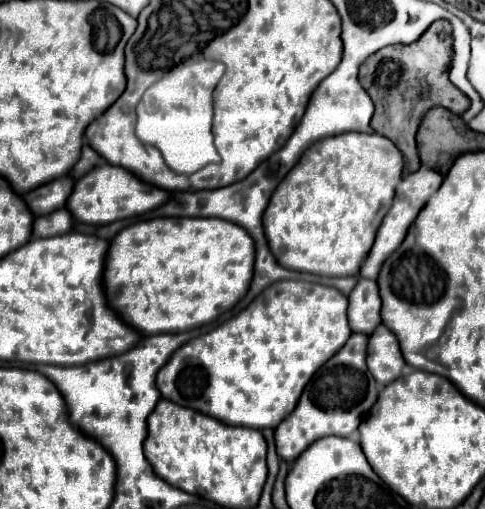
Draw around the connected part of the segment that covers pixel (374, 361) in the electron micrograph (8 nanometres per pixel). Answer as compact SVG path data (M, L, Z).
M379 324L369 336L367 368L379 386L397 380L397 376L401 376L405 368L405 360L401 356L397 338L383 324Z

